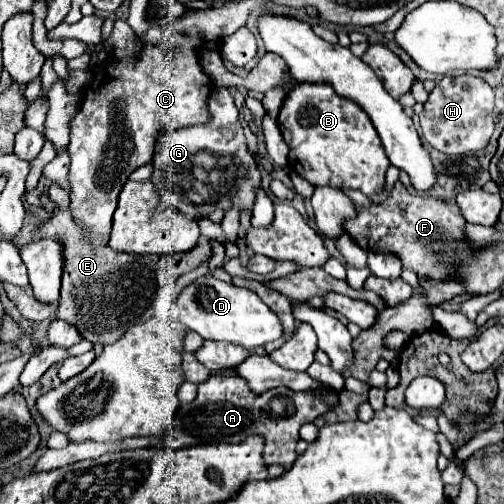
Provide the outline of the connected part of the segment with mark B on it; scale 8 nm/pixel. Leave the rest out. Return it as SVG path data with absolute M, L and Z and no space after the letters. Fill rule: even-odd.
M313 83L295 85L283 101L283 107L277 117L277 125L281 129L285 143L289 145L289 167L297 175L307 179L313 187L335 187L341 191L357 189L367 197L373 197L383 189L385 171L389 169L391 163L387 159L383 145L379 143L377 131L371 119L367 117L367 113L363 113L359 105L355 105L353 101L339 97L331 85L313 85Z

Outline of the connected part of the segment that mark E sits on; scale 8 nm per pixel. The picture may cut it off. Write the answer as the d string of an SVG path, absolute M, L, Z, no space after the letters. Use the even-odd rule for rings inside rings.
M53 181L51 197L55 203L59 203L61 211L55 211L53 219L37 231L43 239L59 239L63 243L63 279L57 319L77 327L83 339L91 341L93 345L113 343L125 333L127 327L145 323L151 317L153 311L149 307L157 287L157 273L161 269L167 271L175 265L181 273L185 273L199 265L203 257L211 255L211 243L207 237L201 237L193 251L177 255L127 255L113 251L109 245L83 243L83 233L79 227L75 227L69 213L69 193L65 193L65 187L59 187Z

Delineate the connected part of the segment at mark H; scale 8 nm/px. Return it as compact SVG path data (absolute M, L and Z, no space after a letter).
M475 75L443 77L425 101L425 109L419 115L425 141L447 155L473 153L483 149L493 135L493 87Z

